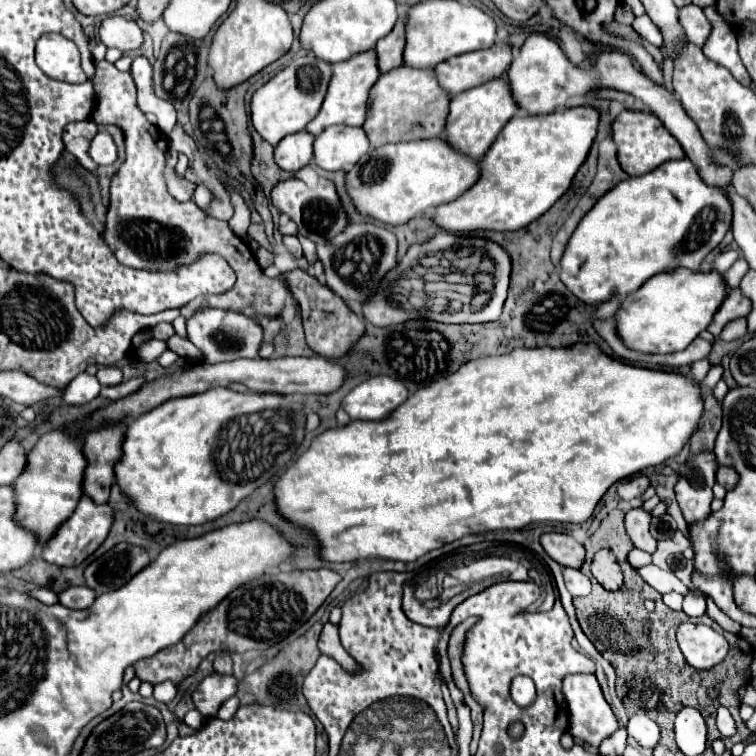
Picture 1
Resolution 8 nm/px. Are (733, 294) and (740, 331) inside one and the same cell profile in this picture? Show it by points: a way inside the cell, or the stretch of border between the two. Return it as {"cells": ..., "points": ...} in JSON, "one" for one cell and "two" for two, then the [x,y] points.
{"cells":"two","points":[[718,338],[718,335],[720,335],[720,333],[724,330],[724,327],[727,326],[727,324],[735,322],[735,320],[741,318],[747,318]]}

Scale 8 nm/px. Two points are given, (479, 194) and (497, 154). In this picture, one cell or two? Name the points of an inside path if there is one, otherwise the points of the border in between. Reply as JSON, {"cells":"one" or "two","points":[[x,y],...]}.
{"cells":"one","points":[[487,173]]}

